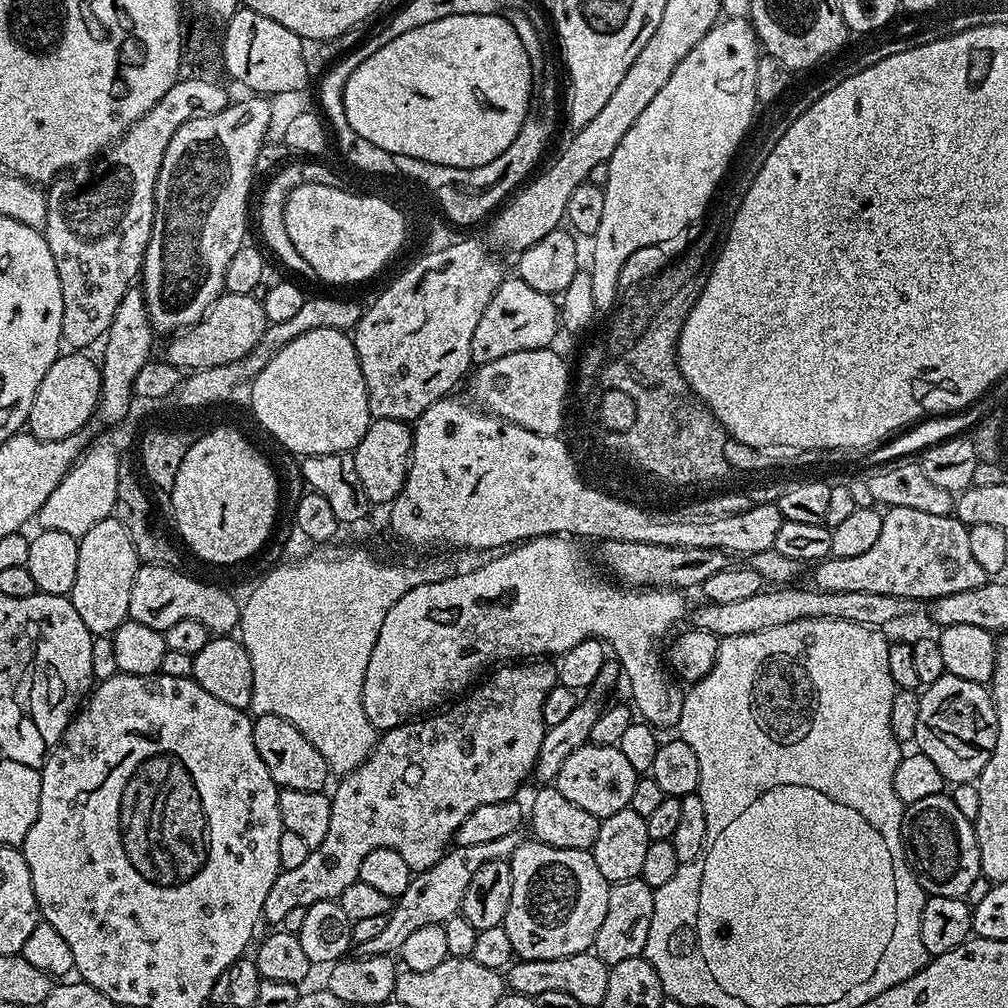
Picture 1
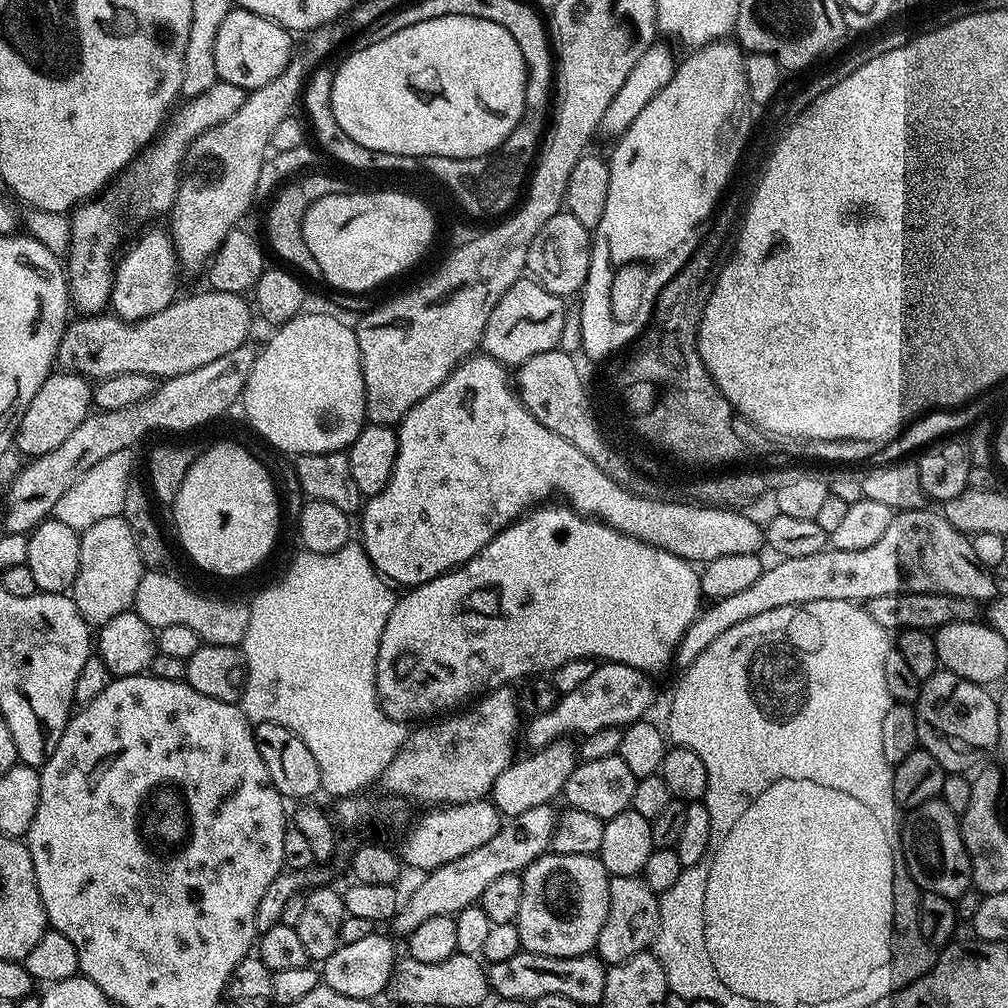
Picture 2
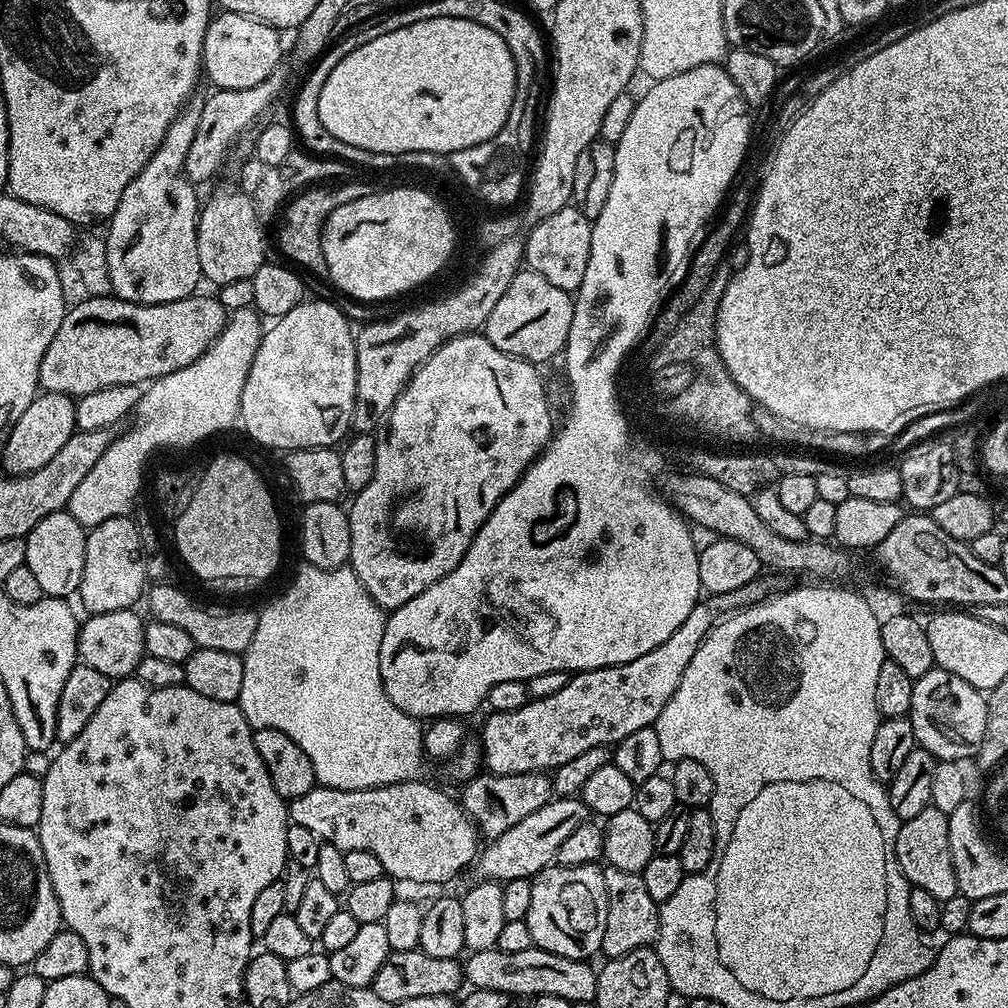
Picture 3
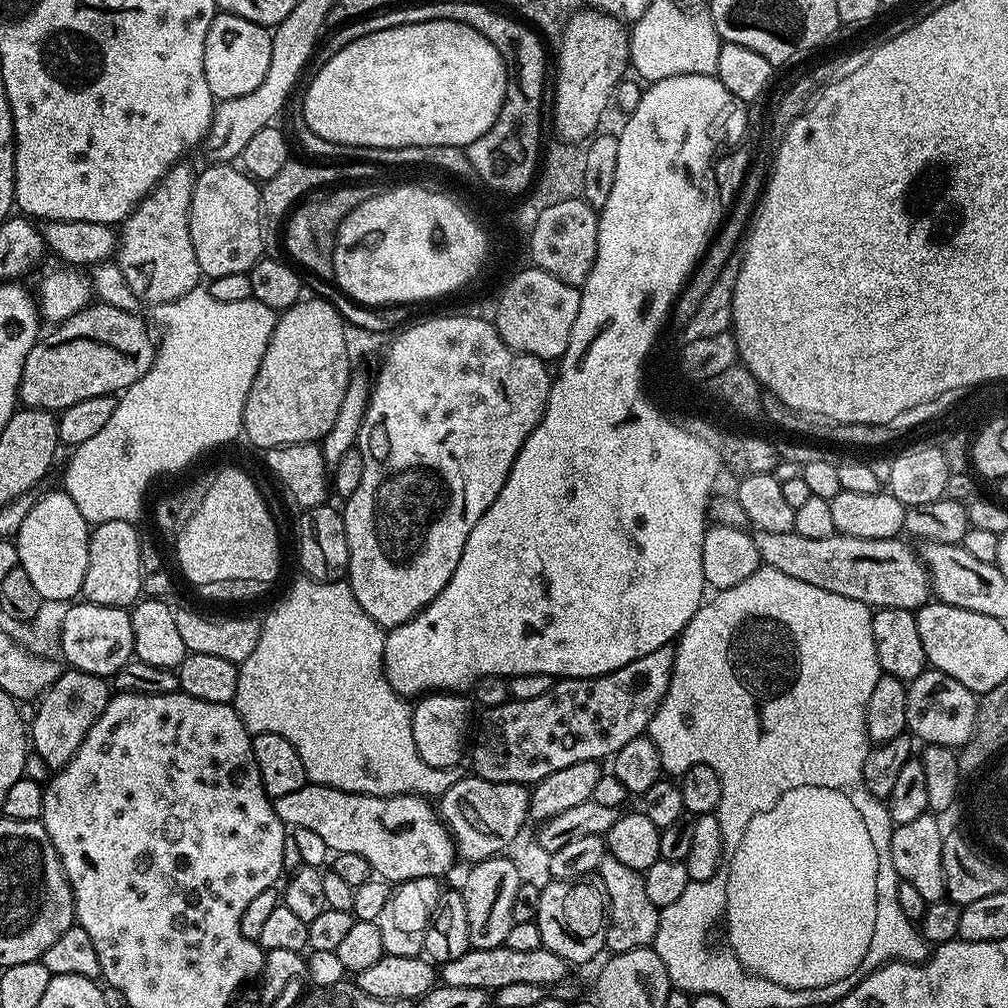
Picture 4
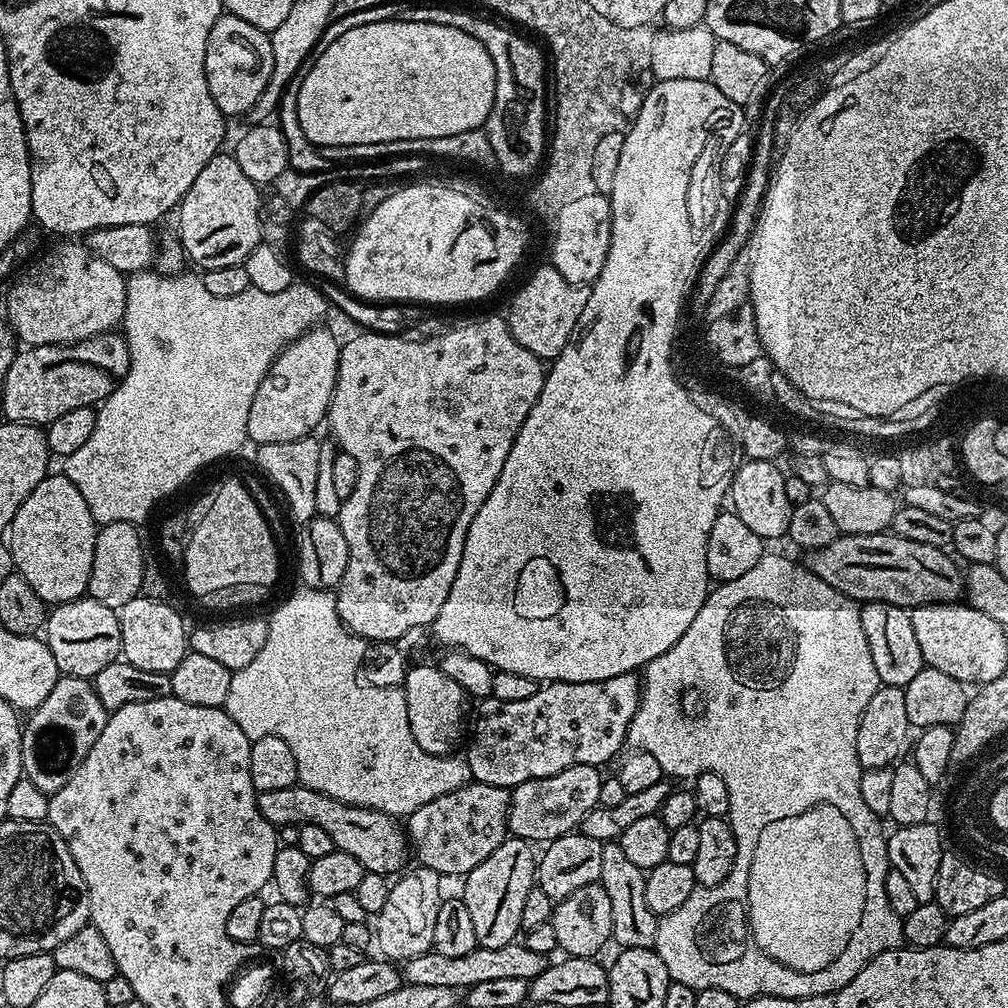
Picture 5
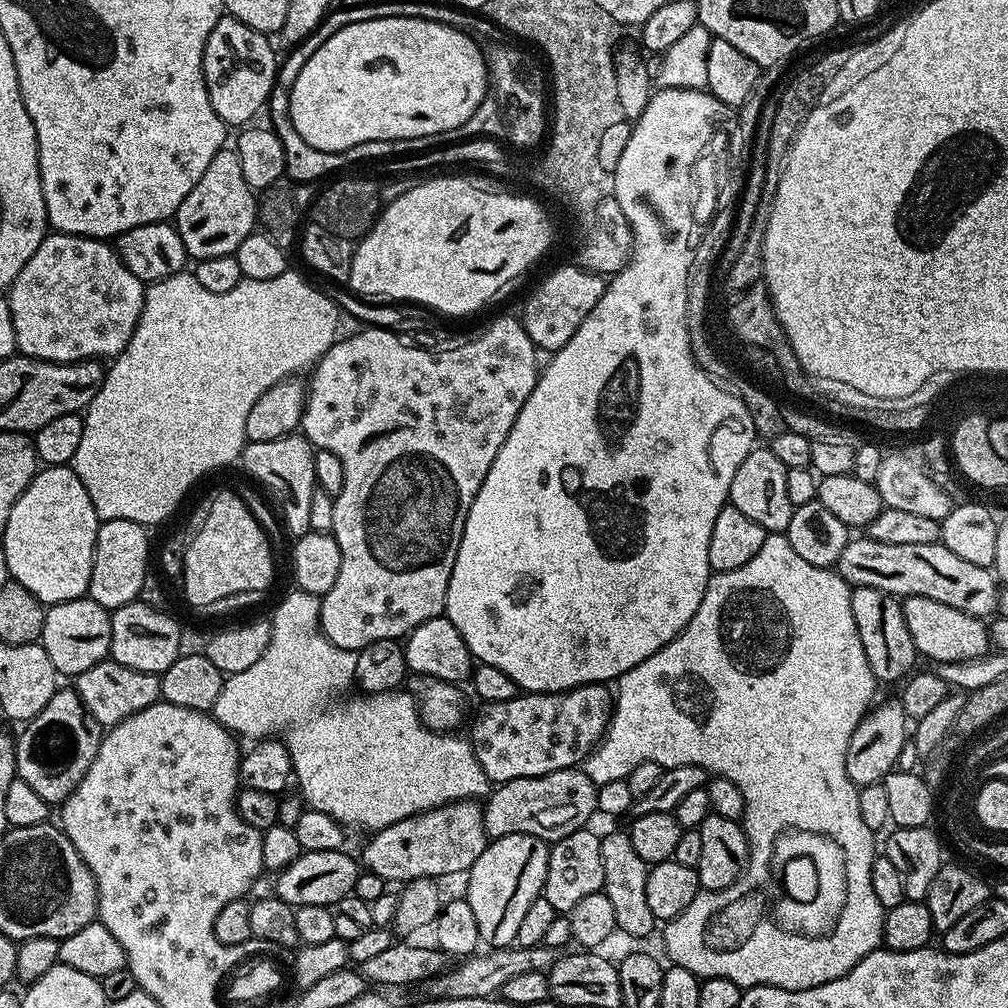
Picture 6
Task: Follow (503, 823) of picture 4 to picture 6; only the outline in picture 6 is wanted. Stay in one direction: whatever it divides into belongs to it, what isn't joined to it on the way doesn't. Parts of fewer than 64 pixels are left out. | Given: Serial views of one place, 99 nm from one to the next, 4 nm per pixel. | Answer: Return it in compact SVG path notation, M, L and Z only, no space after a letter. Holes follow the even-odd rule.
M475 799L455 800L453 804L419 812L417 816L377 829L369 836L372 837L364 848L363 867L385 882L409 882L467 873L490 843L484 825L484 809Z

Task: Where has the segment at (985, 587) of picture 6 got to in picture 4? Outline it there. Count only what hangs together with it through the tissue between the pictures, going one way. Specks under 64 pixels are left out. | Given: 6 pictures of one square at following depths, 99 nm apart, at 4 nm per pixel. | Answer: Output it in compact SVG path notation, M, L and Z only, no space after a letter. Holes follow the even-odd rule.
M793 531L786 534L756 532L755 537L761 565L782 570L782 574L798 578L798 582L810 582L810 586L818 586L818 590L830 590L830 594L842 594L842 598L854 598L873 610L877 608L915 610L929 603L932 596L928 567L920 559L917 549L903 544L903 539L850 538L839 534L830 538L802 538L802 534Z

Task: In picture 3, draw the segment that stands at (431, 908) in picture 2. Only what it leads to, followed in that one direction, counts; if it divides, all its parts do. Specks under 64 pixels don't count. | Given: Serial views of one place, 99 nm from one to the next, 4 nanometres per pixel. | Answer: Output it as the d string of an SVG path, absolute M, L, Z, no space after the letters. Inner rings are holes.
M556 796L546 802L534 814L522 818L522 822L510 826L506 834L491 837L479 849L474 861L483 879L503 882L514 878L531 878L537 876L543 868L555 861L558 854L558 846L566 842L566 837L578 830L589 819L590 813L584 801L576 796Z

